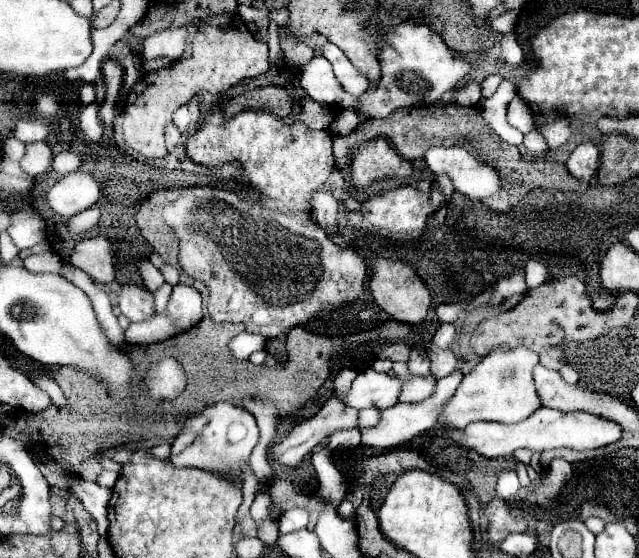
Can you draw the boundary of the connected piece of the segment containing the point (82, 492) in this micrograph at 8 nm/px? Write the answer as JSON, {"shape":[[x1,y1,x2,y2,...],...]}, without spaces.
{"shape":[[76,479,76,483,70,485,70,491,80,497,86,511,96,521,98,533,102,537,106,537,106,531,108,531,108,501,112,497,112,489,106,489,98,483,86,483,82,479]]}

